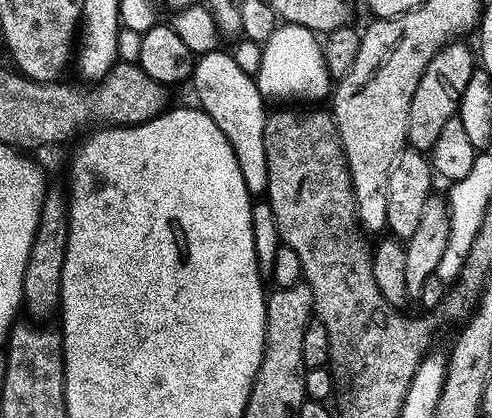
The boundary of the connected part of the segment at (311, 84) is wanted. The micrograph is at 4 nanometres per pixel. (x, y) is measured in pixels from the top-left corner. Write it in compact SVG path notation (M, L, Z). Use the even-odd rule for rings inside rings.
M279 25L276 26L275 31L267 38L266 43L262 44L261 51L263 51L263 56L259 59L259 75L257 71L257 78L255 79L255 84L257 89L262 93L264 100L272 101L271 99L323 99L332 94L333 91L333 80L330 73L327 71L326 62L323 60L323 48L321 46L320 40L316 38L314 34L304 33L300 28L294 25Z

